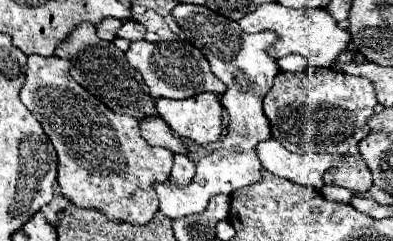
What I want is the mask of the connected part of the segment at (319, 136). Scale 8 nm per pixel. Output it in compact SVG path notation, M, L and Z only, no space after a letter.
M312 67L302 73L280 71L274 87L264 97L264 113L270 121L272 137L292 153L348 153L370 133L368 119L374 115L376 105L376 89L370 79Z

